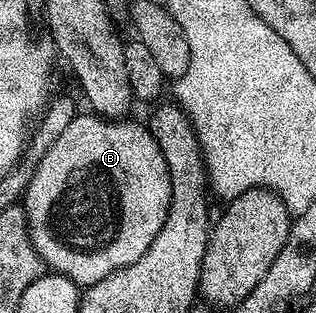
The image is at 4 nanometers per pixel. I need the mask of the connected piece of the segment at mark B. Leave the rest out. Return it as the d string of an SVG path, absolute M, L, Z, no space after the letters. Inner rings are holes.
M88 114L75 115L43 161L39 161L39 169L35 169L35 177L31 177L31 185L23 196L23 206L29 218L29 235L42 264L50 272L66 275L81 289L139 261L139 257L151 249L151 241L159 237L171 201L167 161L163 153L159 153L159 145L155 145L155 137L151 137L148 126Z

